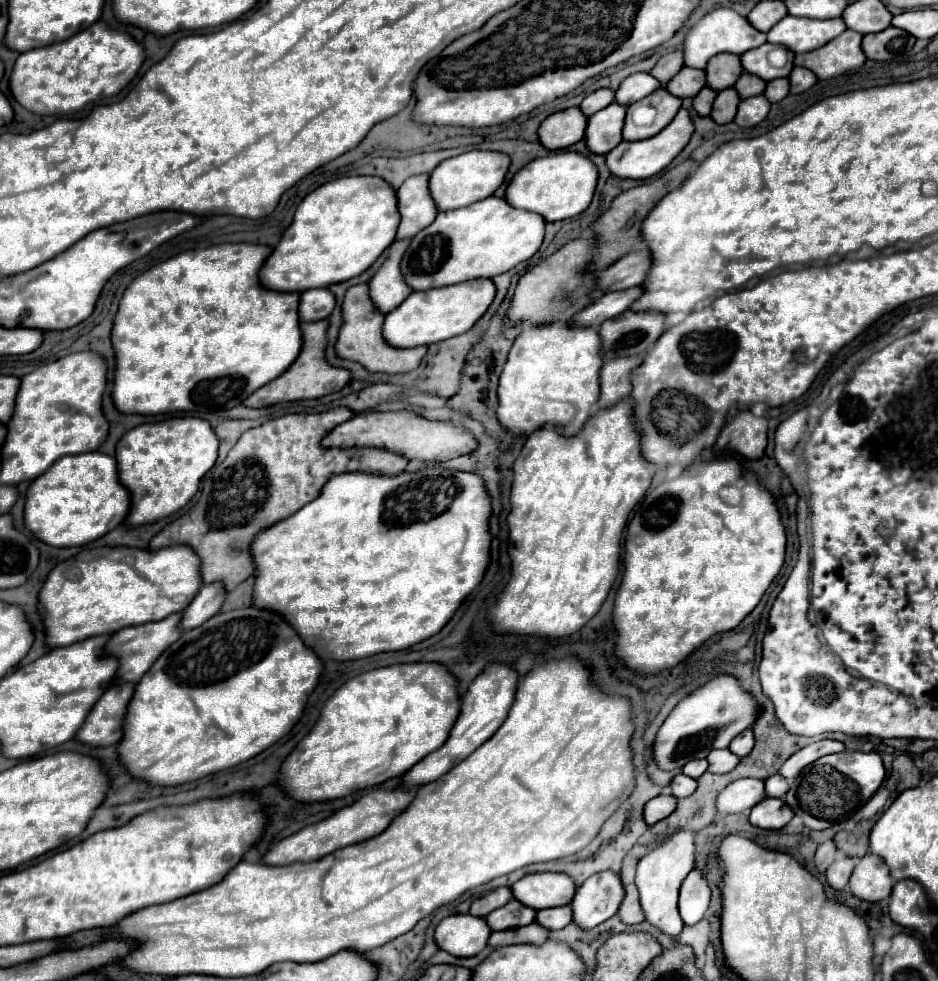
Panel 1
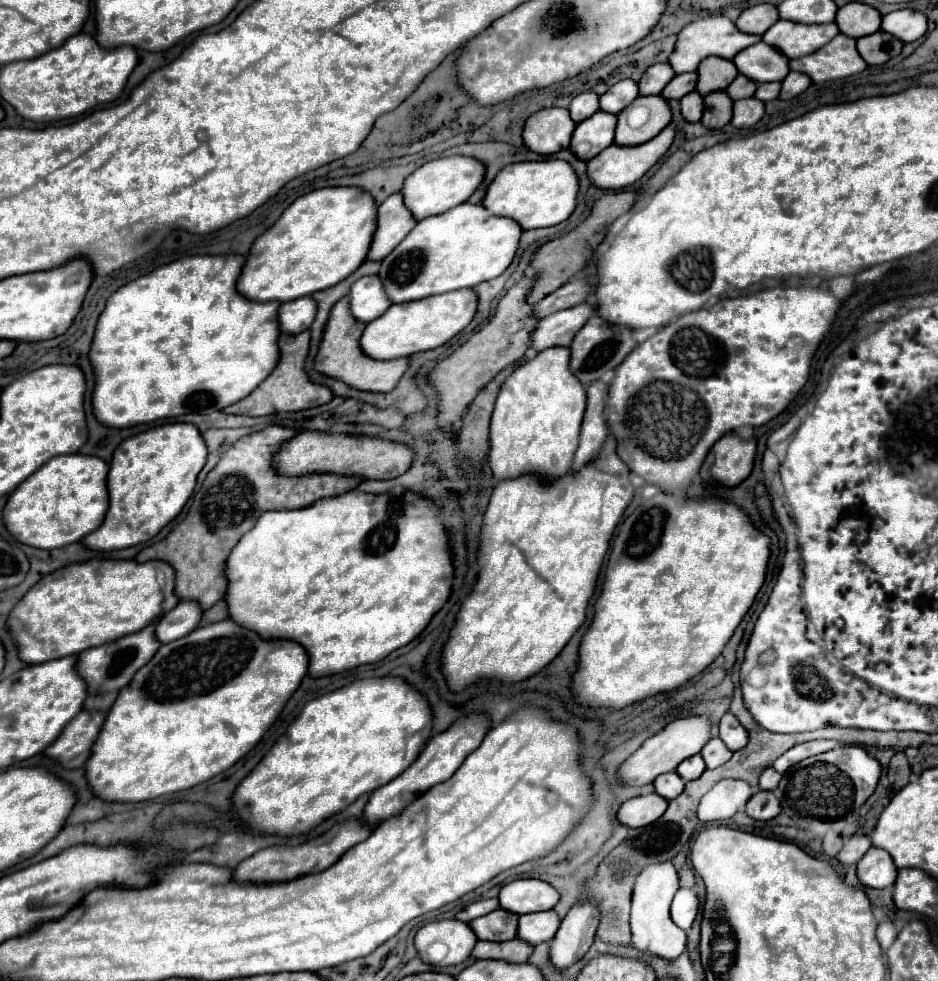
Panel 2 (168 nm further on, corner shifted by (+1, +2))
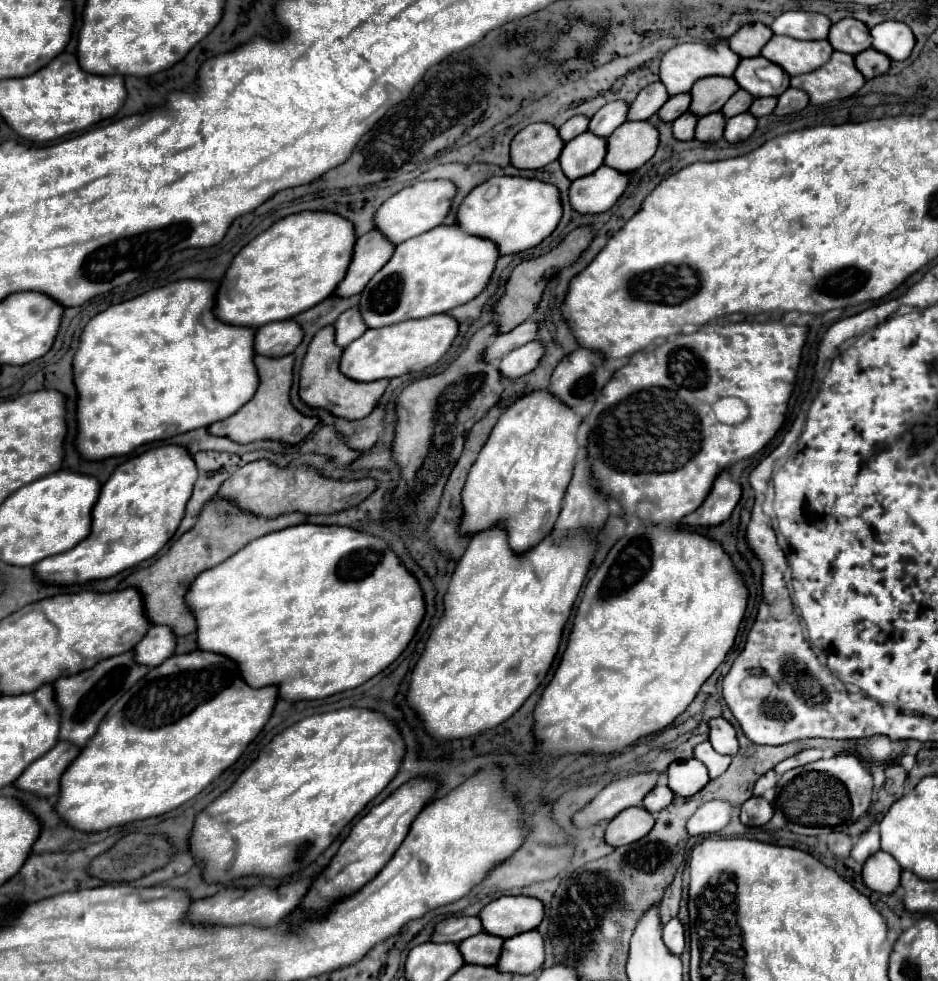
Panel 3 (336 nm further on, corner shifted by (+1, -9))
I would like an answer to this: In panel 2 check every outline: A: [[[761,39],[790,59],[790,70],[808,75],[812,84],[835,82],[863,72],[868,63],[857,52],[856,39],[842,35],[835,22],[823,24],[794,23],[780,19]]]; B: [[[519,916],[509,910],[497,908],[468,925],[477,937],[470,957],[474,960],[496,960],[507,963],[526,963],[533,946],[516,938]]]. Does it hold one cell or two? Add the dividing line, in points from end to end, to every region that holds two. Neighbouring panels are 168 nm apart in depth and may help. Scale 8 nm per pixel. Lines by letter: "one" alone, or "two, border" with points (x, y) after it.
A: two, border (839, 32), (817, 50), (790, 60)
B: two, border (515, 938), (513, 937), (510, 940), (501, 942), (477, 940)

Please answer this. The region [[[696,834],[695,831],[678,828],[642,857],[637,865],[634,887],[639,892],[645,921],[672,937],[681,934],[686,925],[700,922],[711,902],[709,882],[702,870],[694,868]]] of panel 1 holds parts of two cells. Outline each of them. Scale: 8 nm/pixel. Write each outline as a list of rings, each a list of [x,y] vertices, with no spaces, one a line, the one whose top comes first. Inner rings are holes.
[[[678,828],[669,835],[669,838],[662,840],[645,857],[642,857],[637,865],[634,887],[639,892],[639,902],[642,905],[645,921],[672,937],[681,934],[685,927],[679,915],[679,891],[688,872],[695,869],[696,845],[694,837],[696,834],[695,831]]]
[[[692,869],[680,886],[678,909],[684,925],[695,925],[704,918],[711,902],[710,885],[702,870]]]

